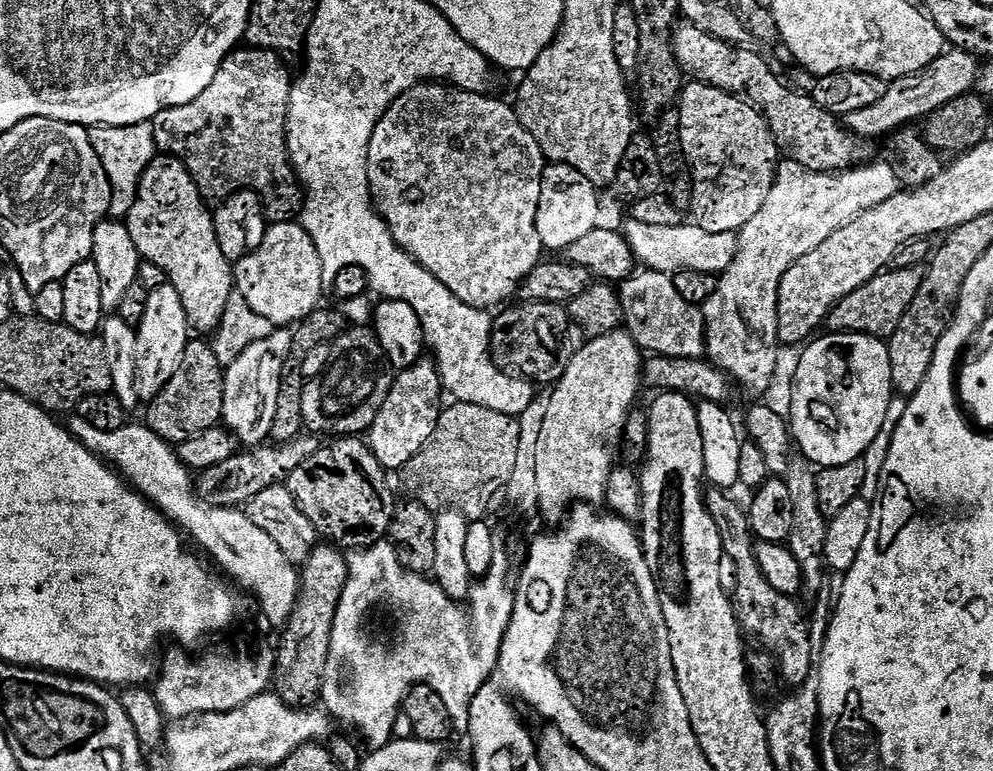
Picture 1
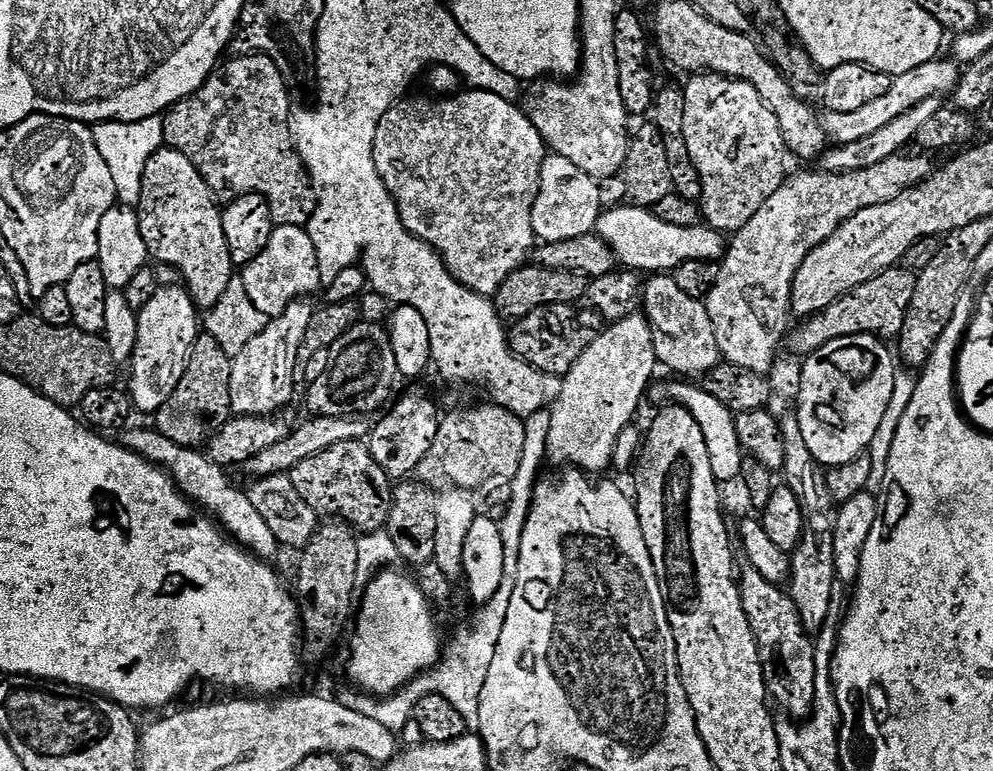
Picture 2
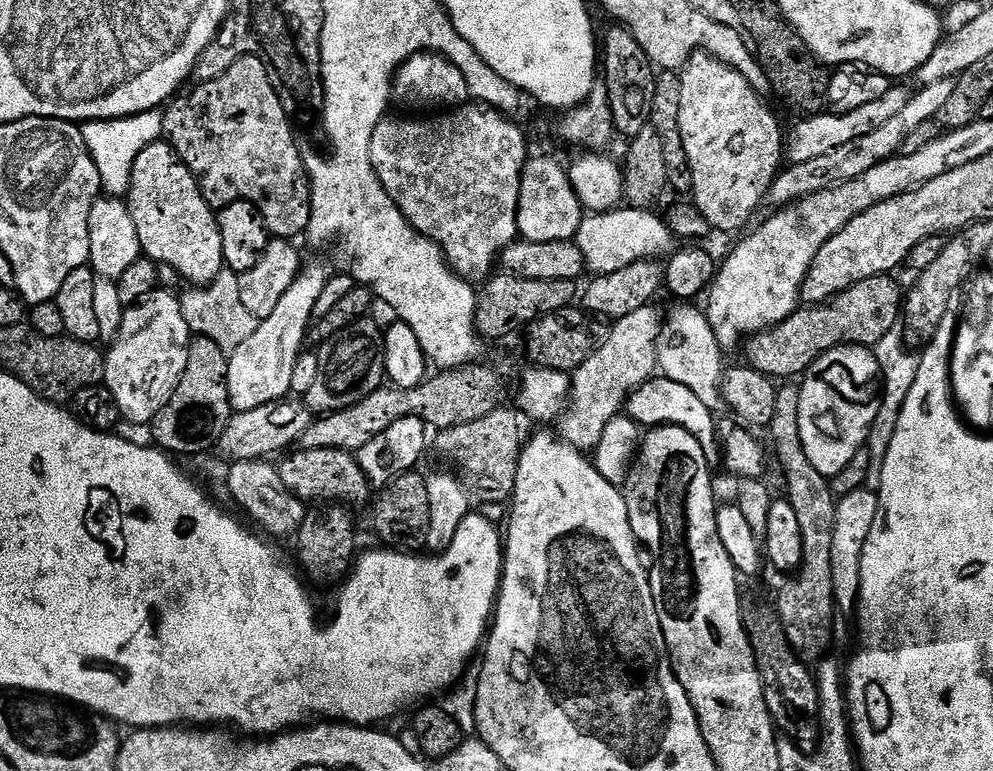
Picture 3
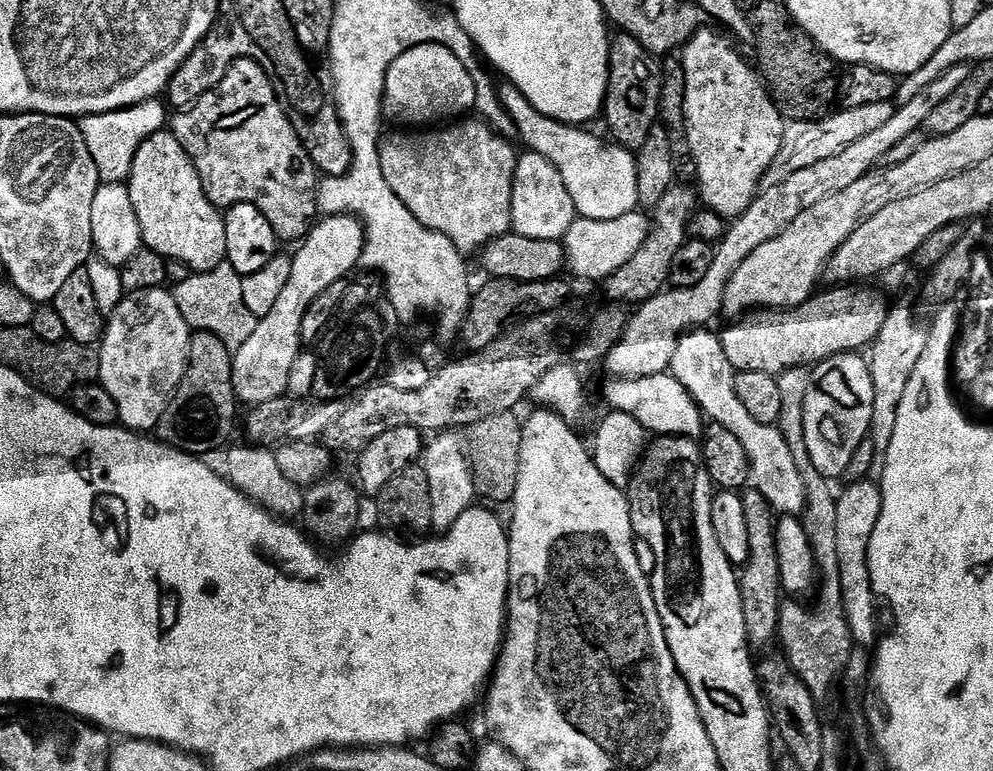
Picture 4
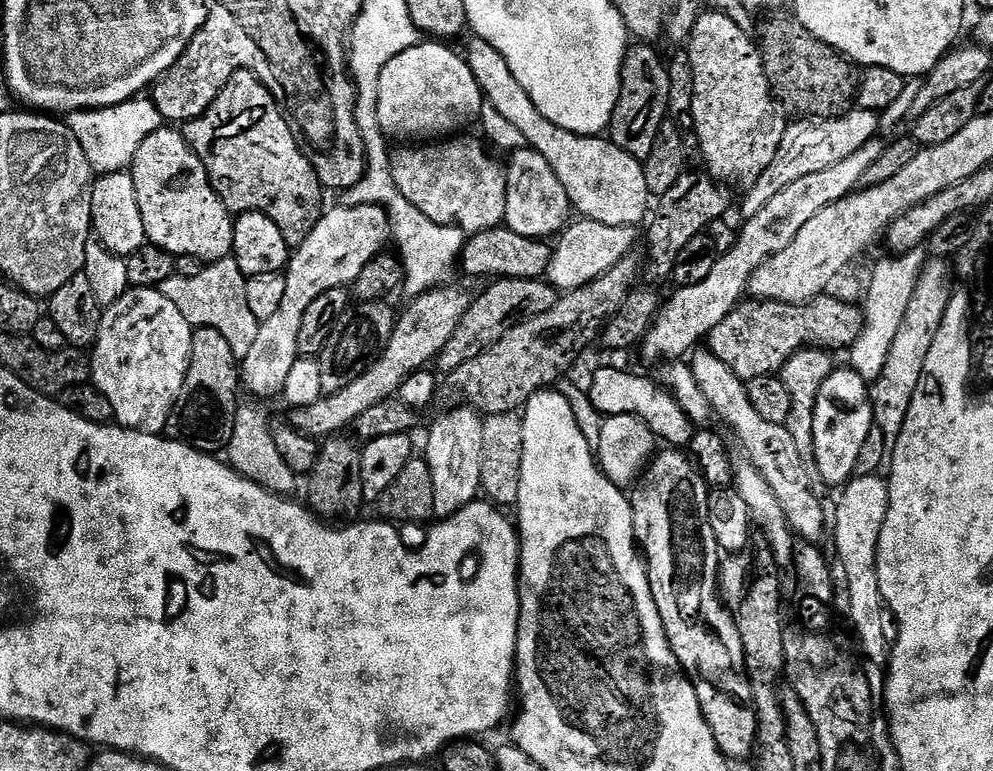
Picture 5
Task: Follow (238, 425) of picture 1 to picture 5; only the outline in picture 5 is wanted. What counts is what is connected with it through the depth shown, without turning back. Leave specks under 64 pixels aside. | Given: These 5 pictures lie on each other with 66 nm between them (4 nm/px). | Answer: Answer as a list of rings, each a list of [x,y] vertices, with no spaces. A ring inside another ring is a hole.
[[[379,204],[339,206],[323,213],[320,221],[310,230],[306,242],[291,253],[284,281],[286,294],[278,311],[261,323],[254,346],[242,360],[242,384],[256,396],[276,396],[283,393],[290,366],[300,356],[298,330],[302,330],[302,318],[310,310],[310,302],[326,290],[348,288],[362,268],[381,255],[380,248],[389,237],[388,213]]]

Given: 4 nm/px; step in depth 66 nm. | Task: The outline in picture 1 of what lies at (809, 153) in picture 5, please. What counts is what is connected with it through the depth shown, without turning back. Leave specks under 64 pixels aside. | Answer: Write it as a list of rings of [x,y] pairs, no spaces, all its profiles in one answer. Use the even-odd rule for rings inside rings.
[[[945,50],[938,59],[930,62],[930,66],[891,81],[886,94],[882,94],[878,102],[873,102],[863,110],[854,110],[854,114],[847,116],[846,127],[849,132],[861,138],[873,138],[886,132],[895,133],[905,126],[923,121],[934,110],[946,106],[946,102],[954,102],[954,98],[969,95],[975,89],[977,75],[976,56],[968,52]]]

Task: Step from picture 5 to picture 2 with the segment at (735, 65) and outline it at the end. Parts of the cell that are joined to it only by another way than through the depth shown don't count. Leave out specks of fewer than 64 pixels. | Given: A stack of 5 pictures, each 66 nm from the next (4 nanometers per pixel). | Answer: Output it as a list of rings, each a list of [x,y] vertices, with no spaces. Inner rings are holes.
[[[696,74],[689,84],[683,85],[684,117],[682,130],[686,138],[686,150],[690,150],[692,165],[696,167],[696,178],[700,181],[699,209],[703,223],[723,234],[740,231],[758,210],[766,204],[774,191],[786,179],[787,151],[778,125],[778,118],[758,98],[758,90],[741,80],[731,80],[729,76]]]

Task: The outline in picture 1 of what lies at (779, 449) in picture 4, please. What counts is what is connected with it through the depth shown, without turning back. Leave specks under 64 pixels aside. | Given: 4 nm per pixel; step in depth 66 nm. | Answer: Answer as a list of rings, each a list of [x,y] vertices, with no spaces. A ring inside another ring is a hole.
[[[640,270],[623,281],[619,285],[618,291],[624,311],[626,331],[635,338],[636,343],[645,353],[673,356],[674,358],[700,358],[705,355],[704,313],[697,305],[686,302],[686,298],[682,298],[682,294],[678,294],[671,275],[651,270]]]

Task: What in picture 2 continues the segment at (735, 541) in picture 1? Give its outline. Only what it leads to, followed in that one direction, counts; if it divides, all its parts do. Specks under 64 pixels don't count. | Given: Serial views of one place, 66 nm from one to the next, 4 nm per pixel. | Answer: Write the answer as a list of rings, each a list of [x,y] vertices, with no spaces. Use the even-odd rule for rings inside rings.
[[[745,563],[738,572],[738,587],[742,610],[750,622],[750,630],[754,634],[754,642],[758,646],[760,664],[764,668],[764,685],[768,688],[771,703],[781,708],[785,717],[797,722],[803,721],[811,713],[814,700],[814,670],[816,669],[816,646],[811,635],[801,626],[798,612],[792,602],[791,596],[783,587],[766,582],[754,566]]]

